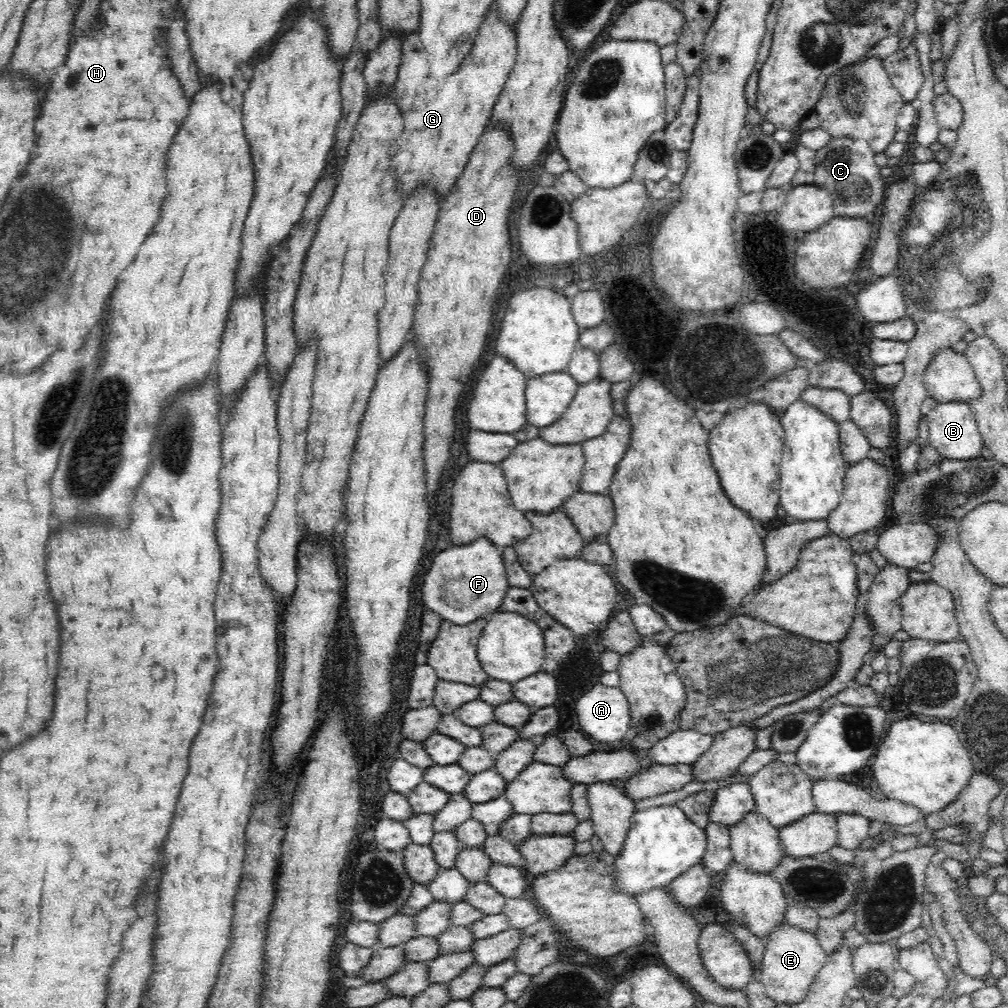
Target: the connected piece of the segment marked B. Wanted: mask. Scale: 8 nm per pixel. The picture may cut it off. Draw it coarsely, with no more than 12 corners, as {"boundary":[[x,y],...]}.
{"boundary":[[968,403],[938,404],[927,417],[943,458],[970,460],[984,444]]}

